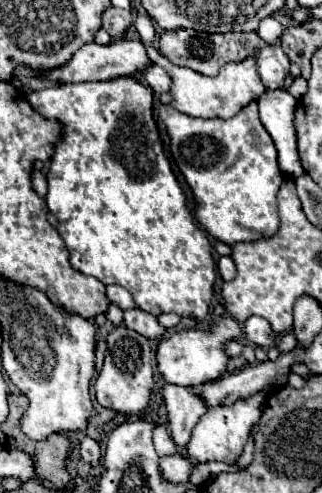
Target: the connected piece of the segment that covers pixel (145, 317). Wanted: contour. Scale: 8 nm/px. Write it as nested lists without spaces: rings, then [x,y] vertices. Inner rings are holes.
[[[139,308],[123,310],[123,324],[127,328],[143,334],[145,338],[161,338],[167,332],[167,328],[163,328],[153,314],[147,314]]]

